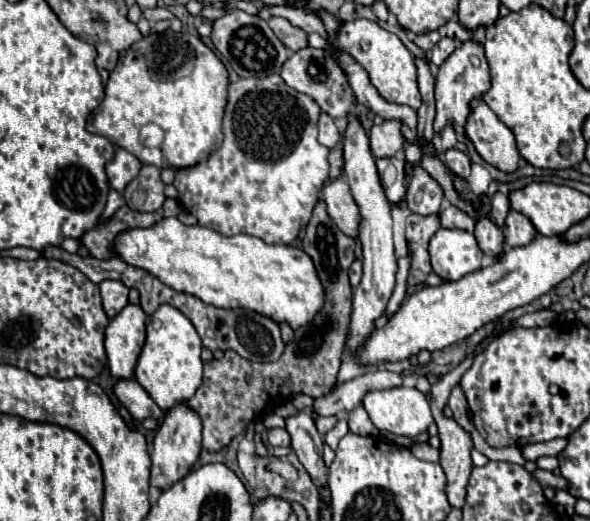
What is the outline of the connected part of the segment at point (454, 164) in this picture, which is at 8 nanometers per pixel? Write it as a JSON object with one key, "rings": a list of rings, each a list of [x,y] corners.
{"rings":[[[451,148],[451,150],[445,152],[445,164],[457,176],[467,178],[471,174],[471,160],[467,158],[465,152],[461,152],[457,148]]]}

